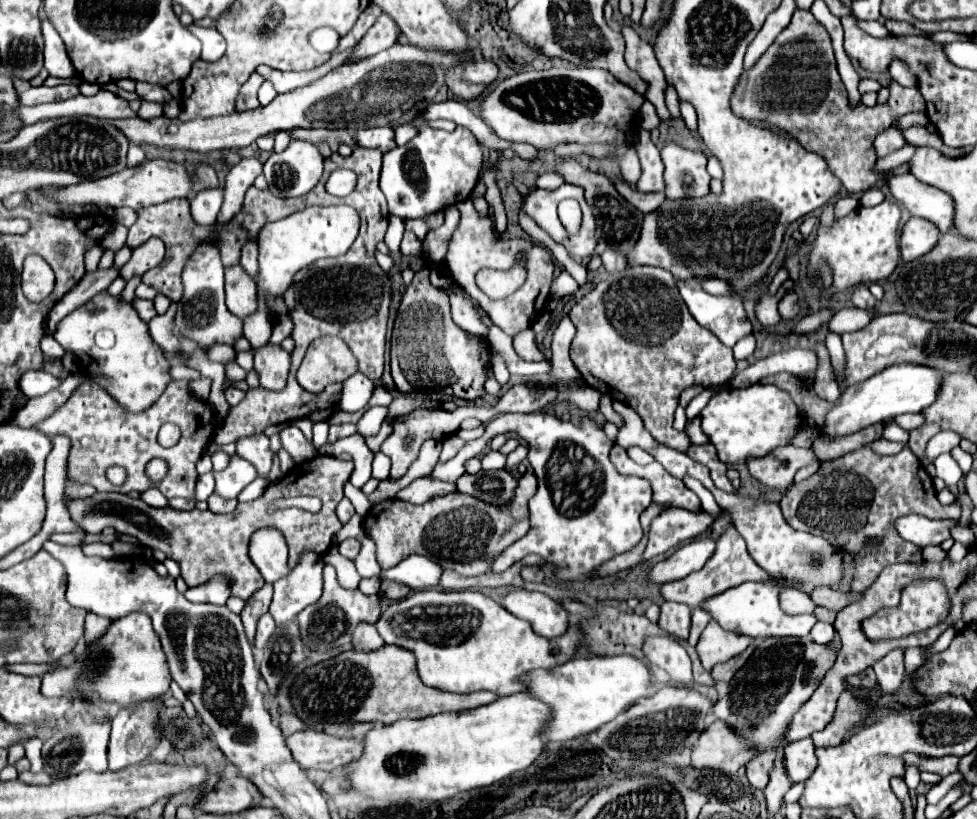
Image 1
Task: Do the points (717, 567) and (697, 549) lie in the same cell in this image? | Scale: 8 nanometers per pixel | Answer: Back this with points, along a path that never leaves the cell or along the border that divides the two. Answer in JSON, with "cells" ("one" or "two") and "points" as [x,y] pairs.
{"cells":"two","points":[[659,587],[662,584],[667,584],[669,581],[681,580],[692,572],[700,571],[716,551],[716,543]]}

